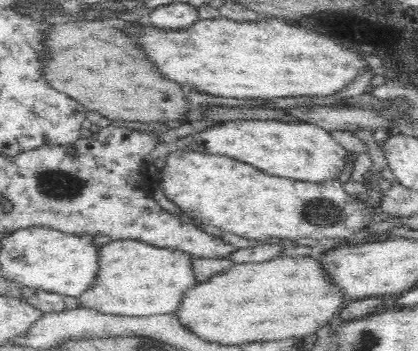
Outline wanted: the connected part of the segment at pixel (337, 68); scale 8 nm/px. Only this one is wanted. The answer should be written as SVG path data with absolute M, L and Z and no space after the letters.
M216 17L210 20L205 20L204 22L197 22L192 28L186 30L160 30L155 28L153 25L151 27L143 27L143 25L136 26L138 28L138 37L141 45L147 49L148 54L151 59L158 65L158 68L173 81L179 81L181 85L189 87L189 85L194 86L196 89L201 89L201 91L207 94L221 96L221 97L233 97L233 99L253 99L253 100L266 100L273 99L274 97L329 97L329 95L335 95L335 93L341 93L341 91L347 89L357 77L361 77L371 65L376 62L373 59L367 57L364 53L359 53L355 49L349 49L349 47L343 47L341 43L337 43L333 37L329 35L319 35L317 31L313 29L305 29L305 27L293 27L289 23L285 23L283 19L277 18L261 18L255 20L254 22L236 22L229 19Z

